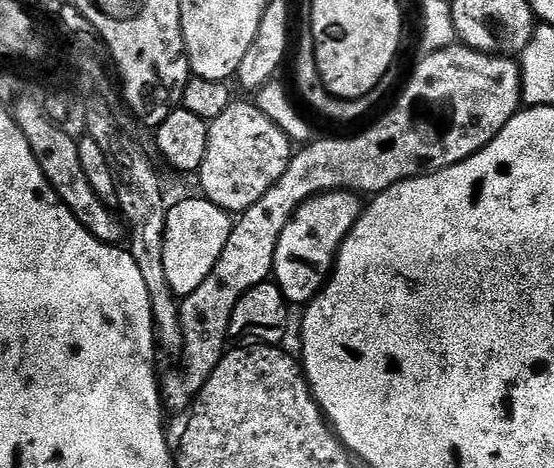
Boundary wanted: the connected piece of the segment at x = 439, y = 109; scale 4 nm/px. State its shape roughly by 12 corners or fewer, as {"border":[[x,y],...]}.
{"border":[[463,43],[417,63],[357,137],[297,148],[180,305],[187,410],[273,276],[286,223],[337,191],[454,167],[520,112],[519,60]]}

